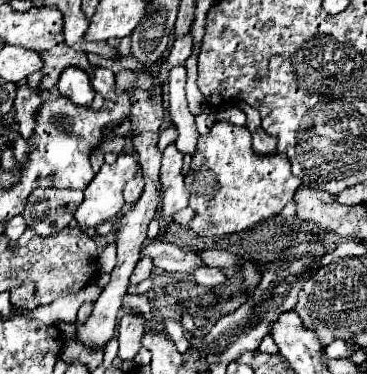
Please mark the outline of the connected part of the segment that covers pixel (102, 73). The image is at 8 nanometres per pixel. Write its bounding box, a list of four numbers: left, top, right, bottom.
[91,67,115,99]

